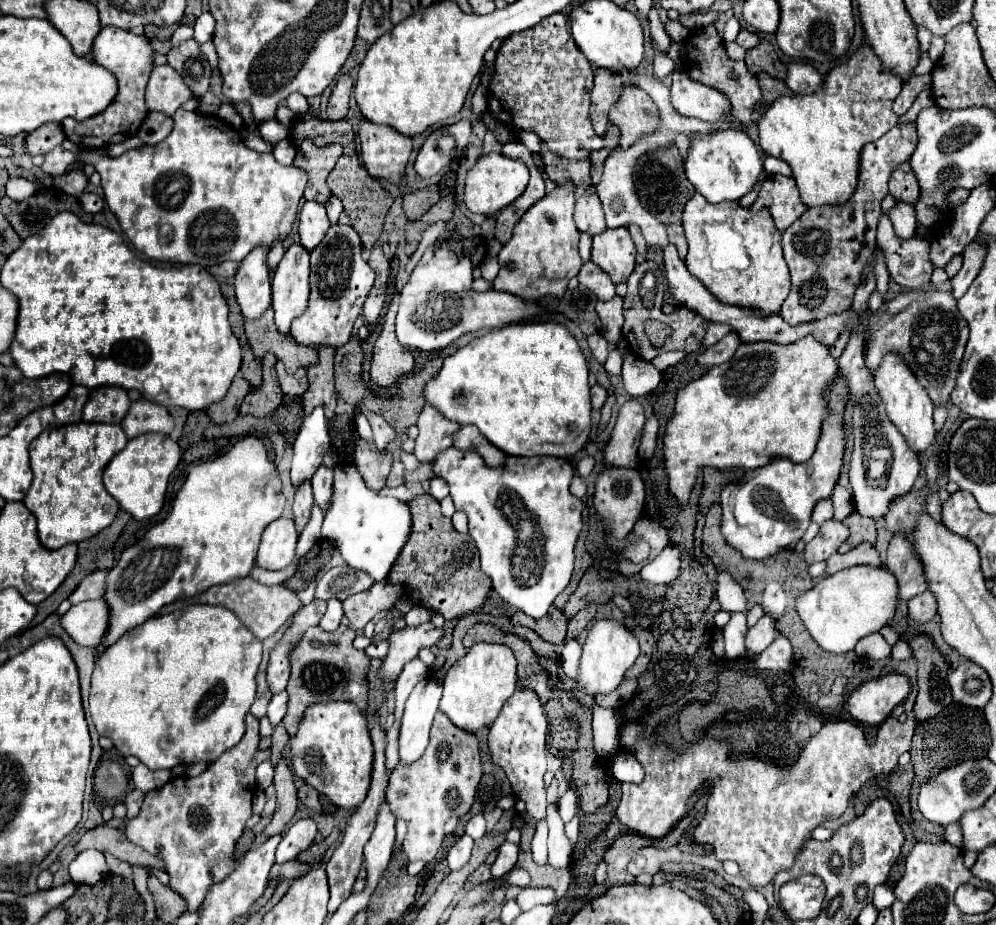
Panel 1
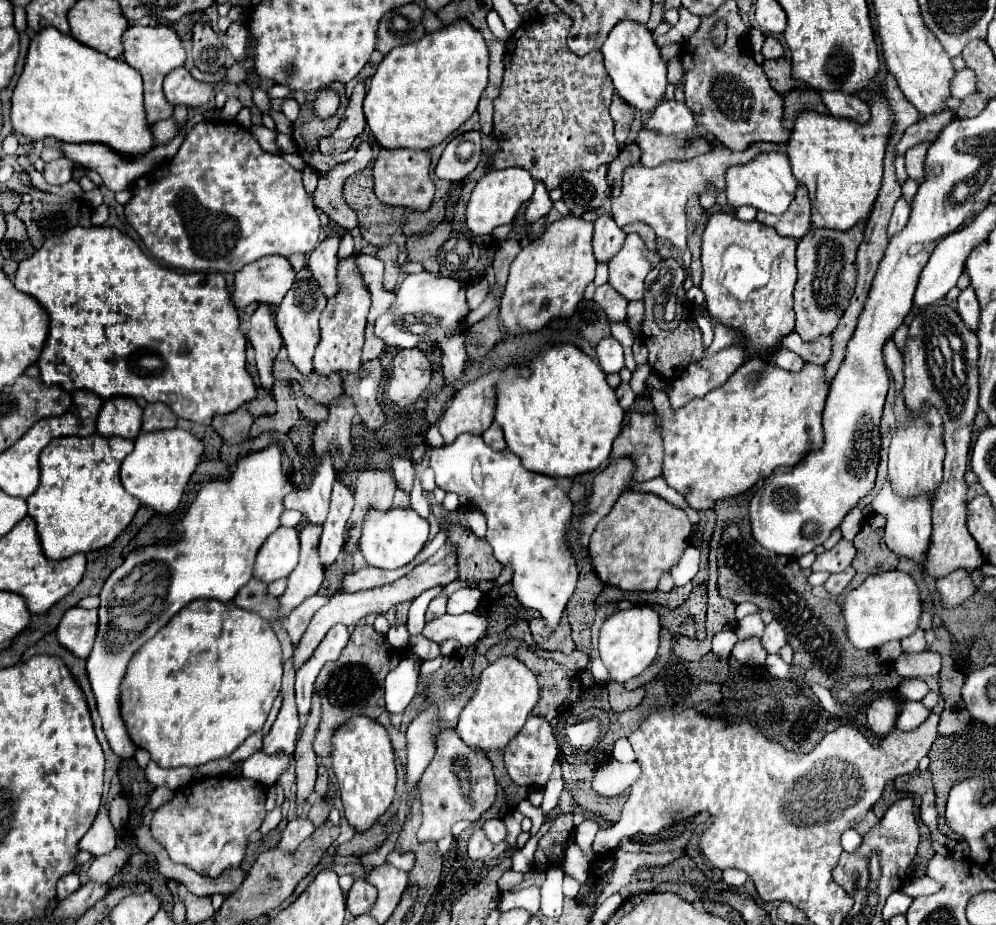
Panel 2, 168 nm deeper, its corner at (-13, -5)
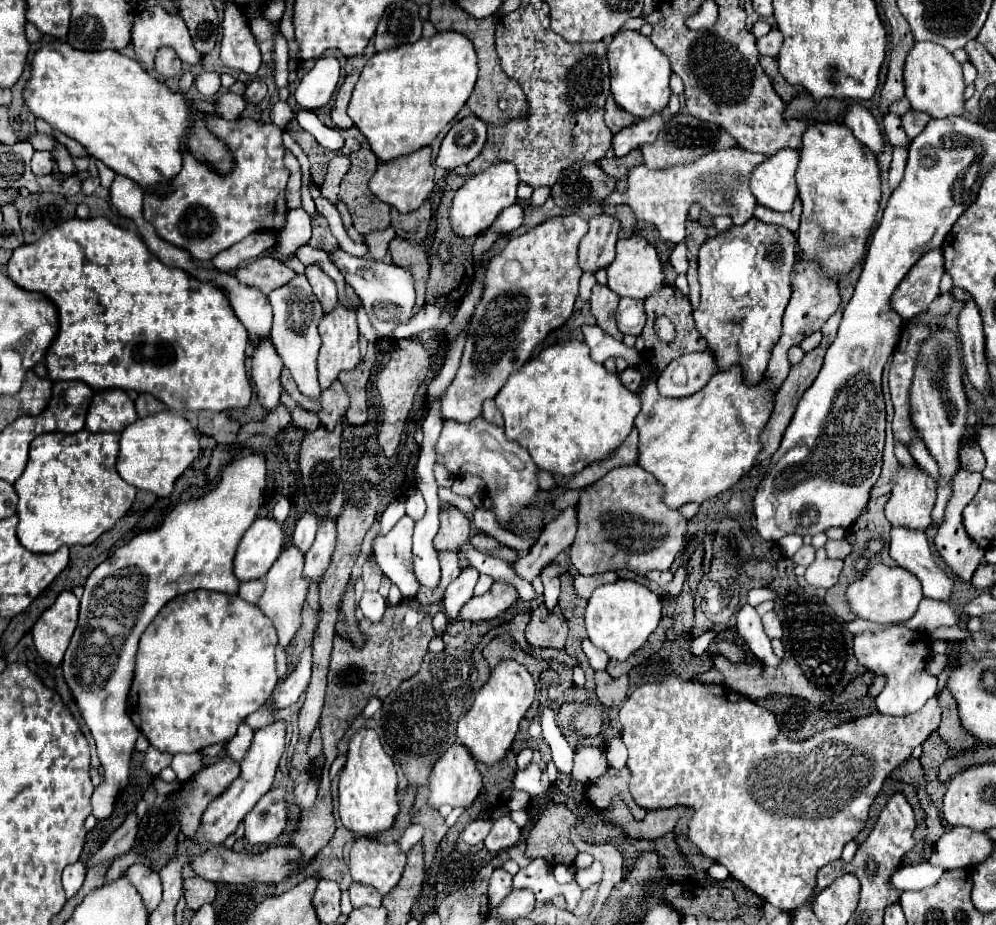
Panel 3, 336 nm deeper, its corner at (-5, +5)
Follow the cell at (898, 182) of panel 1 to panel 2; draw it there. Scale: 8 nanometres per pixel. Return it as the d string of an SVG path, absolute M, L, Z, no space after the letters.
M922 143L912 147L906 153L906 173L908 177L912 177L918 185L924 183L924 159L926 159L926 149L930 147L930 143Z

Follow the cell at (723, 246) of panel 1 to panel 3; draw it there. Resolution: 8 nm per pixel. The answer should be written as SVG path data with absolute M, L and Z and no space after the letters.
M750 219L742 227L732 227L708 239L698 253L698 281L702 291L702 301L698 311L694 311L694 321L700 335L708 341L708 349L716 359L718 371L726 371L732 365L742 367L742 379L748 385L756 385L764 377L764 367L768 365L772 347L780 337L782 315L792 297L792 267L796 261L796 237L792 231L766 225L760 219Z

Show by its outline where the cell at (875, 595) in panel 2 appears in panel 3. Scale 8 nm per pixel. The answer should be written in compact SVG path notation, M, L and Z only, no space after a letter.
M876 565L870 569L866 577L862 577L860 581L854 581L848 587L848 601L850 601L852 611L860 619L880 623L880 625L902 623L902 621L912 619L912 615L916 613L918 603L922 601L922 587L920 587L920 581L912 573L900 567Z

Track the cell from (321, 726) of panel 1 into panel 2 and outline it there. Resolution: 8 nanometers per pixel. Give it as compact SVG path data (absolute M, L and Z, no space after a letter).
M356 715L340 725L332 735L334 751L330 753L332 771L340 785L340 799L344 803L344 813L356 831L370 829L372 823L390 807L396 787L396 767L394 751L384 725L370 717Z

